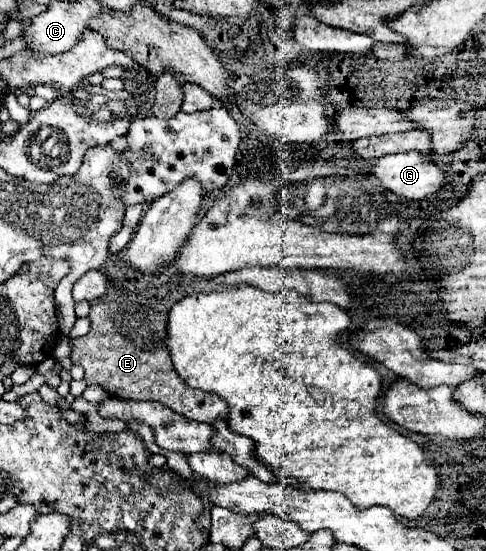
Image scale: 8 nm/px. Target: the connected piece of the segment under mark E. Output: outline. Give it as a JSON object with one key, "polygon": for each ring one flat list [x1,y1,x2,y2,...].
{"polygon":[[95,302,89,310,91,330,81,338,71,338,71,360,83,366,87,386,97,384,109,396,125,400,153,400,169,406,185,418,213,422,227,418,227,404,213,394,193,390,177,376,167,352,167,314,133,302]]}

